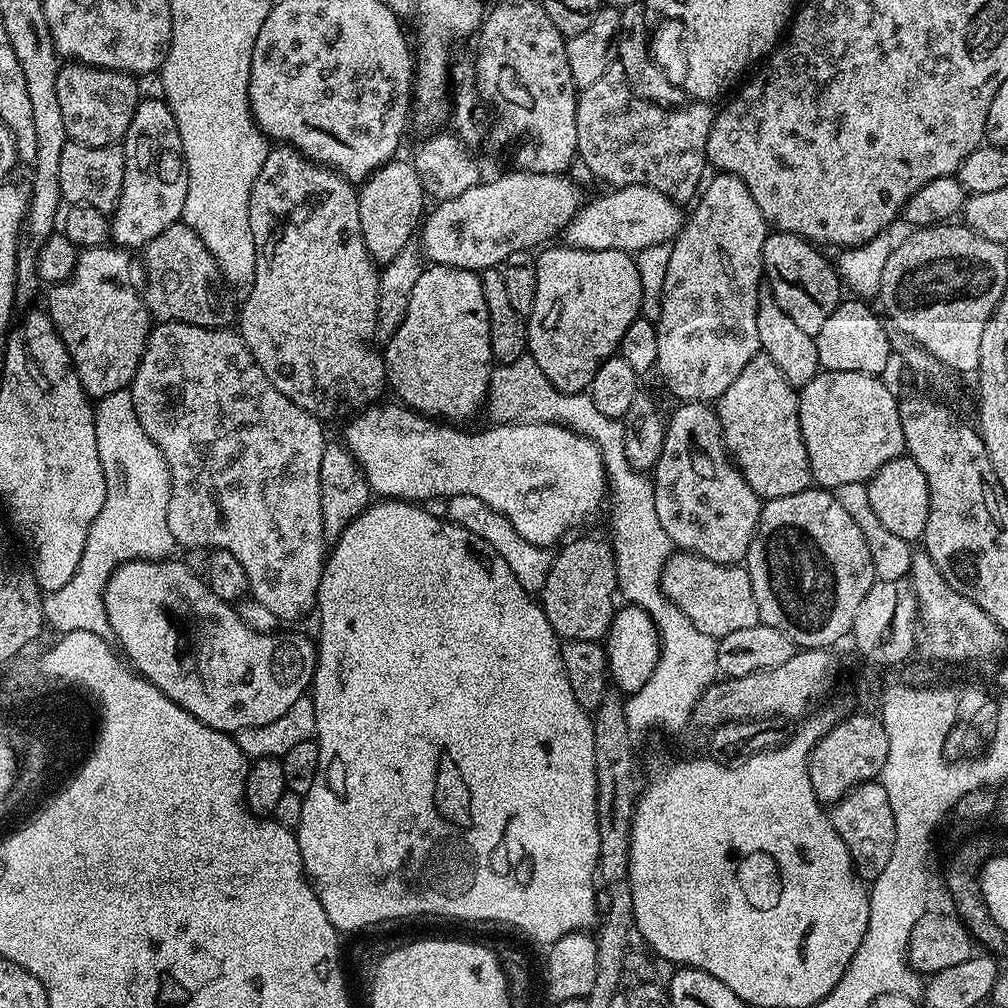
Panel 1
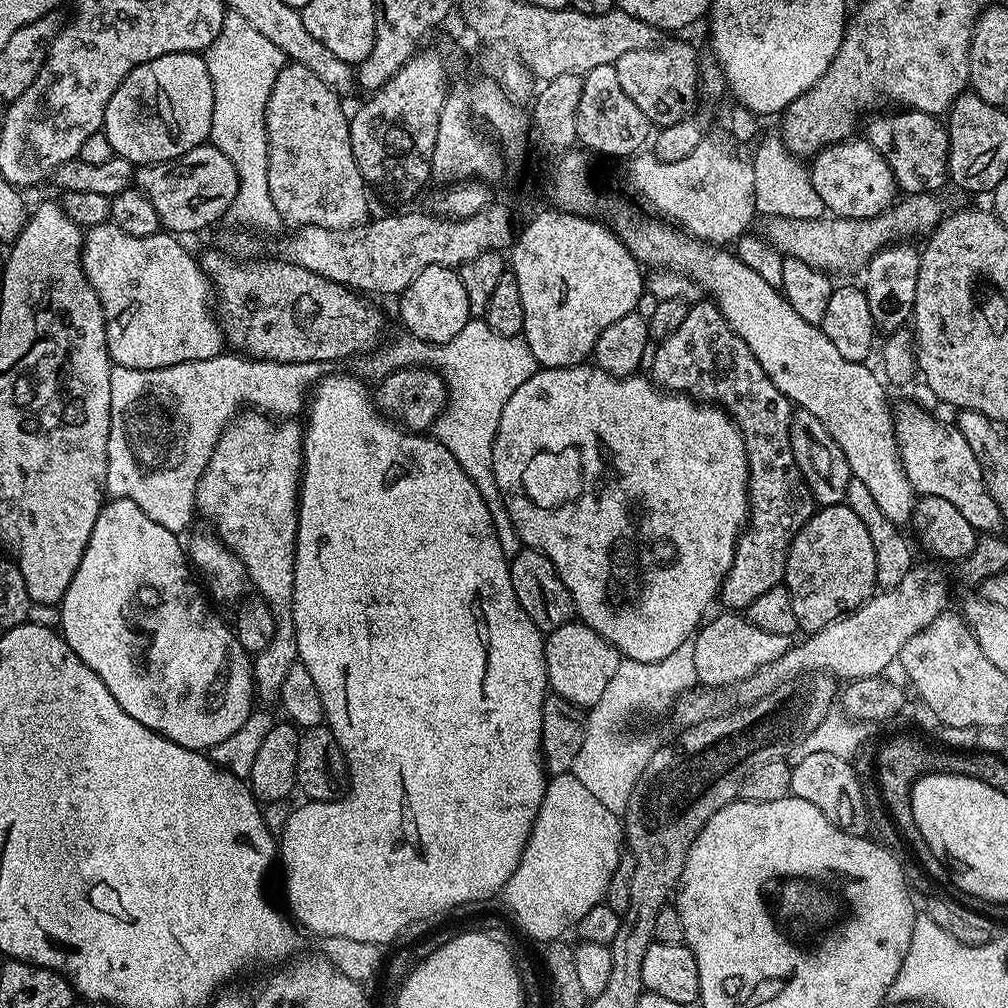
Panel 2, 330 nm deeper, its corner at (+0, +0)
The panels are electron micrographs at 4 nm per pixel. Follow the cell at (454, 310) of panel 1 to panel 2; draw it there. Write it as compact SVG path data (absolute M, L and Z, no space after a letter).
M430 266L422 270L406 286L406 290L399 297L400 320L405 324L407 331L419 340L425 340L431 344L445 344L466 326L470 319L468 303L466 302L466 289L462 286L462 278L459 271L454 268L443 268L442 266Z

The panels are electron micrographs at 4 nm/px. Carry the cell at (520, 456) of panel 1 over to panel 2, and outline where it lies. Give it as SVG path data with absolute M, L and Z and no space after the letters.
M587 363L570 368L541 367L510 394L510 402L506 402L506 410L502 410L502 422L498 422L495 449L494 470L500 498L506 502L521 545L536 548L550 558L562 582L572 592L575 615L609 640L621 657L629 660L658 662L685 647L705 619L704 611L717 603L724 575L734 562L736 541L748 523L748 459L744 435L732 417L719 406L665 392L644 374L621 378Z

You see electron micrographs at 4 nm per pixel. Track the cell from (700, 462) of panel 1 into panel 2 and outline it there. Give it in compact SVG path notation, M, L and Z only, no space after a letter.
M704 298L699 302L691 305L686 314L686 318L682 318L682 326L678 326L678 330L674 330L664 340L659 341L655 345L654 351L650 356L650 364L652 360L652 372L650 376L653 381L663 391L673 394L683 394L691 396L697 402L707 402L713 406L719 406L732 417L732 421L736 423L741 434L744 435L744 445L746 446L746 458L748 459L748 523L743 532L740 534L739 540L736 541L736 553L734 554L734 562L730 566L730 570L724 575L724 585L720 588L718 597L719 603L728 610L747 610L754 602L754 598L758 598L761 594L766 594L766 590L781 587L784 579L784 567L786 566L786 558L788 551L792 545L792 540L798 534L798 530L802 530L802 526L812 517L812 513L817 511L818 505L816 499L812 497L812 491L807 482L804 481L802 470L798 470L798 462L794 458L794 450L792 449L792 413L794 405L782 394L782 390L778 390L778 386L774 386L774 382L770 382L770 378L766 374L766 370L762 370L762 366L758 362L758 358L754 358L754 354L750 350L750 346L746 346L746 342L742 342L742 338L738 338L738 334L728 323L722 314L720 307L711 299Z

